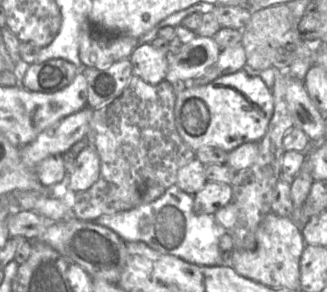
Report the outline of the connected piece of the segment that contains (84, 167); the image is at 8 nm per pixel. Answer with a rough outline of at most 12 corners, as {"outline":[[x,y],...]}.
{"outline":[[89,144],[66,172],[70,193],[89,189],[99,178],[100,157]]}

